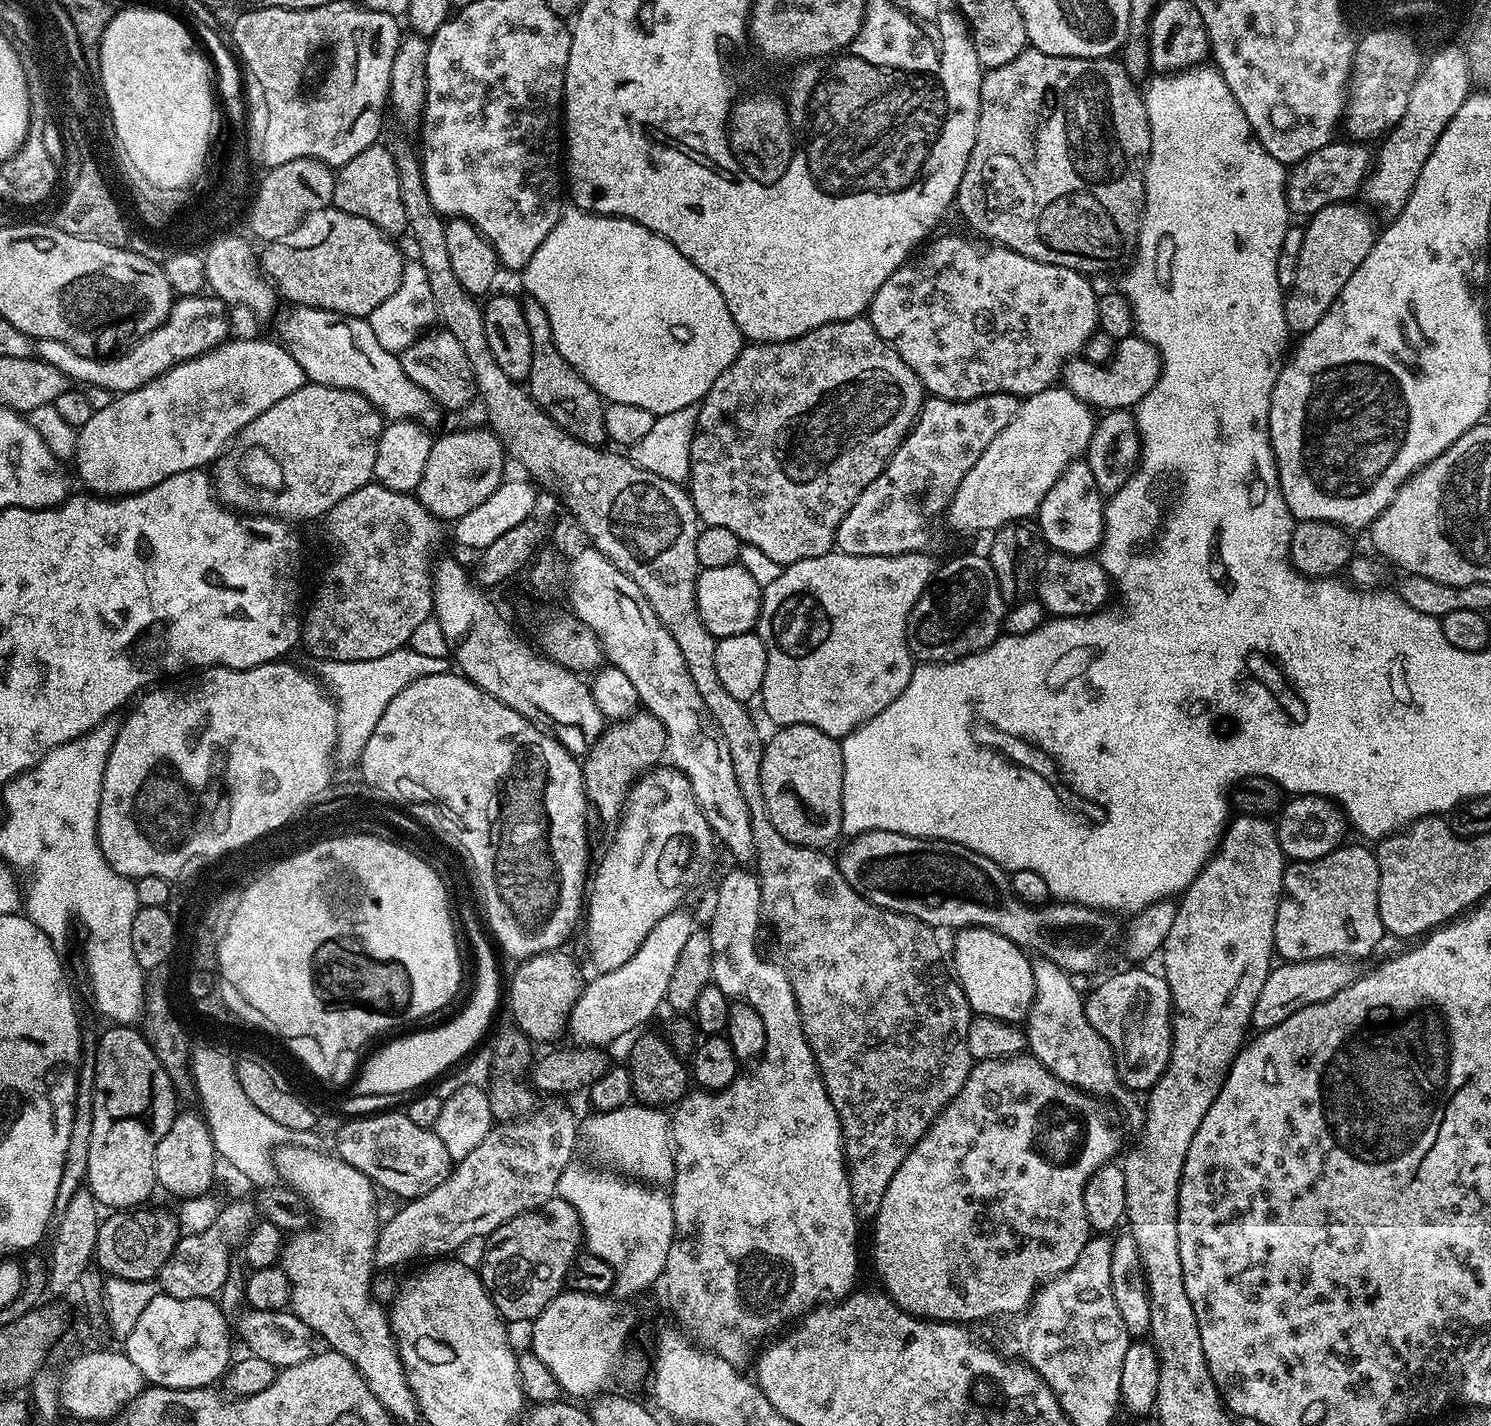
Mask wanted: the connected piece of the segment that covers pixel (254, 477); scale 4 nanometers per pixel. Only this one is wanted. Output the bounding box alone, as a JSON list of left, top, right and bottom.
[214,382,386,522]

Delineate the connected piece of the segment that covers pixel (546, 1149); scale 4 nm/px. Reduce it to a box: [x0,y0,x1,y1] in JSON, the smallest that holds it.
[373,1105,578,1268]

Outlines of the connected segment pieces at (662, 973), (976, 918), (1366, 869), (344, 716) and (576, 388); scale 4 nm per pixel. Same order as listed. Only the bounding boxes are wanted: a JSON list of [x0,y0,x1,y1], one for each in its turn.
[[566,907,694,1049],[838,828,1116,974],[1274,842,1386,964],[319,646,450,766],[523,298,606,445]]

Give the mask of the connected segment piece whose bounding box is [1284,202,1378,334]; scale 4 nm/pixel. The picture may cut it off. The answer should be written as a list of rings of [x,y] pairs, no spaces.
[[[1356,202],[1328,205],[1307,221],[1302,250],[1298,254],[1298,270],[1284,298],[1289,333],[1309,332],[1322,320],[1322,314],[1326,314],[1326,310],[1336,301],[1350,274],[1354,274],[1354,270],[1362,266],[1366,254],[1370,254],[1370,250],[1376,245],[1378,228],[1372,225],[1373,217],[1369,209],[1354,203]]]

